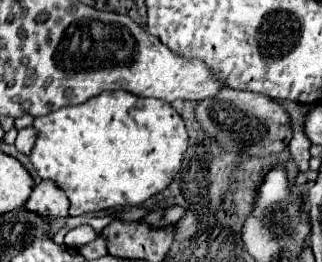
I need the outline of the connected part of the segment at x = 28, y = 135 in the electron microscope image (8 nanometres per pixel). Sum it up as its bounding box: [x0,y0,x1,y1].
[16,127,36,155]

